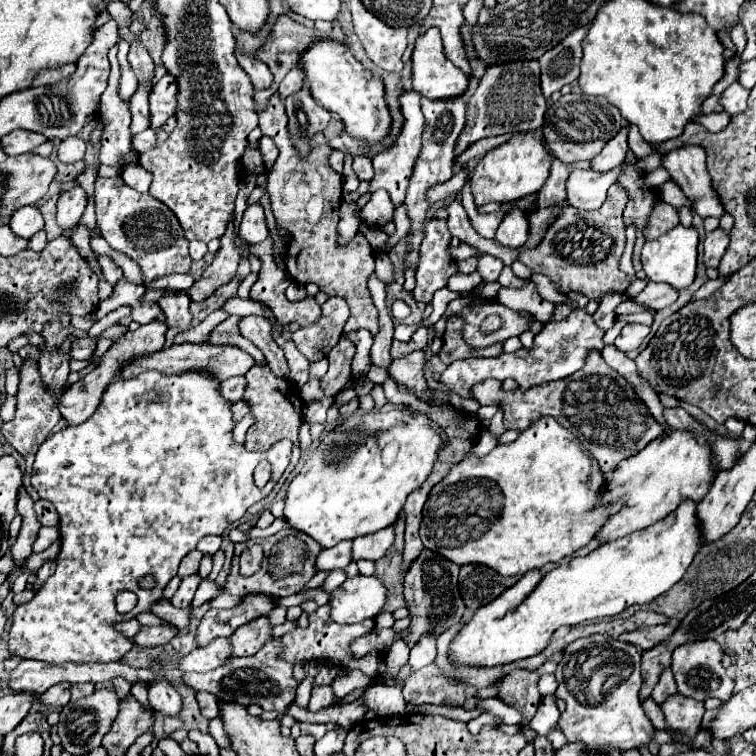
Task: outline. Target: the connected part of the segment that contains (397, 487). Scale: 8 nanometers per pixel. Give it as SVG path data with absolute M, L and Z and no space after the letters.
M405 408L391 412L355 412L325 432L323 440L319 440L319 446L307 456L305 466L287 488L283 518L291 528L313 536L313 540L317 540L323 550L339 544L341 540L355 540L359 536L383 530L397 522L405 498L431 474L437 452L443 446L445 432L425 414L411 416L411 412Z

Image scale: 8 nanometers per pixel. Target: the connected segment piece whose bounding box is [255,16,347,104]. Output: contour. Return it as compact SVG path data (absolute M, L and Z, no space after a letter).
M279 16L279 20L277 20L277 24L273 26L273 32L271 32L271 36L269 36L269 40L267 40L267 44L265 44L265 48L259 50L259 54L257 54L257 58L261 58L261 60L271 68L271 72L273 72L273 84L271 84L269 88L259 90L259 92L255 94L257 104L265 104L265 100L269 100L271 92L277 90L277 86L279 86L279 82L285 78L285 74L287 74L289 70L293 70L293 68L299 68L301 54L303 54L305 50L309 50L309 46L313 46L317 40L337 40L337 42L341 42L341 44L347 44L347 36L345 36L345 32L343 32L339 20L333 20L333 30L331 30L331 32L319 32L319 30L315 30L315 28L307 28L307 26L301 26L301 24L293 22L289 16Z

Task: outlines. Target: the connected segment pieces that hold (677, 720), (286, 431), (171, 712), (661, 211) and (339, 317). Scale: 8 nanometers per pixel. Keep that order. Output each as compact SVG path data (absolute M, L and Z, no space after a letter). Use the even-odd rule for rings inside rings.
M677 694L677 696L669 696L669 702L665 702L661 706L661 710L663 710L665 720L667 720L667 726L671 730L681 732L681 734L687 734L691 738L697 736L701 718L705 714L703 702L689 700L689 698Z
M255 364L249 372L247 372L247 390L245 390L245 396L251 404L251 414L255 416L255 424L247 430L247 438L245 438L245 448L247 450L269 450L277 440L281 438L289 438L293 442L291 460L283 473L280 480L275 485L274 489L270 492L269 496L263 498L257 504L252 505L248 509L248 513L256 515L260 514L263 508L267 508L275 499L277 493L288 479L290 473L294 470L300 458L300 443L299 443L299 426L301 426L301 418L303 418L303 410L299 410L299 406L295 406L289 398L291 394L297 394L297 390L293 390L295 386L291 386L289 382L281 380L281 378L275 378L273 372L269 370L269 366L259 366ZM281 388L291 388L291 392L287 392L287 396L283 394Z
M163 676L155 684L149 686L149 702L163 716L177 716L183 710L183 702L181 702L179 692Z
M659 202L657 208L653 210L653 220L651 220L649 228L645 228L645 236L647 236L647 240L649 238L657 238L657 236L665 234L669 228L677 226L677 224L679 224L677 210L671 204Z
M329 298L321 306L321 318L309 326L291 332L291 340L309 362L317 362L337 344L349 318L349 306L341 298Z

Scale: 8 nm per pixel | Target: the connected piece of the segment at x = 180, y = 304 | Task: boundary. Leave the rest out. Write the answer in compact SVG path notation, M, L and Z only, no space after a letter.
M165 288L163 296L159 298L157 304L161 304L161 310L165 312L167 324L169 324L171 328L185 330L185 328L191 326L191 312L189 312L191 300L189 300L187 292Z

